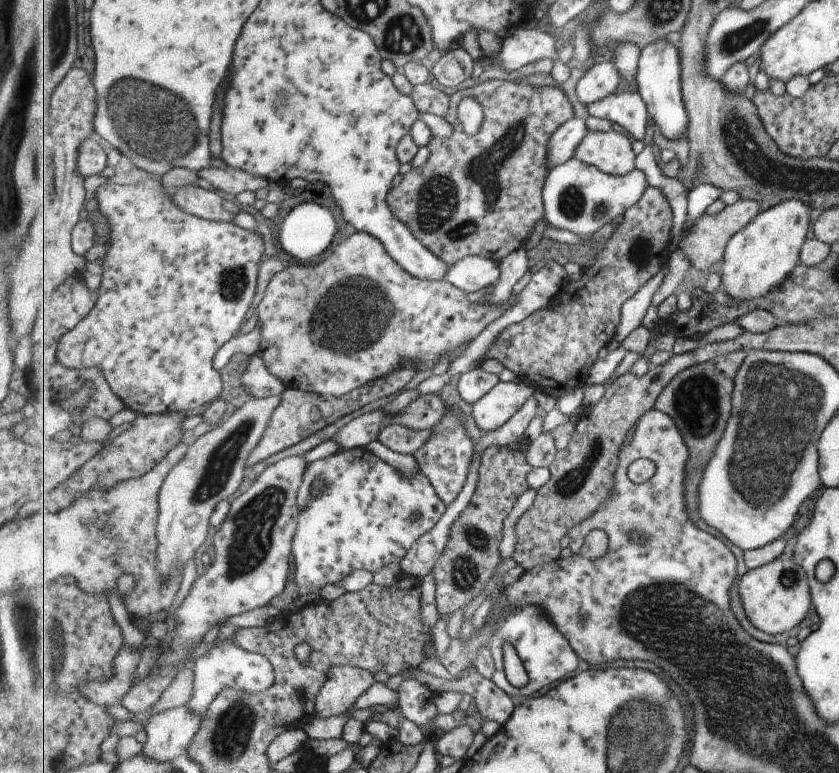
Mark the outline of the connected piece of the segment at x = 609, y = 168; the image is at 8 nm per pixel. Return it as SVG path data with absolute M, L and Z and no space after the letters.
M589 131L585 140L578 146L575 157L584 163L595 165L599 170L605 171L607 174L622 177L635 170L637 153L634 150L634 143L629 140L629 136L625 136L621 132L609 131L604 133Z

